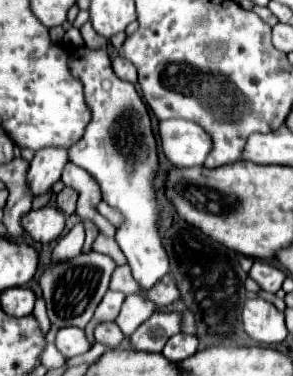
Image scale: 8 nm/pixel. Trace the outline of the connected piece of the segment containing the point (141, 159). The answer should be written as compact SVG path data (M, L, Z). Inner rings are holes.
M87 45L71 47L69 71L83 83L83 97L91 109L91 123L79 143L69 149L69 161L89 171L91 177L101 185L103 201L107 201L111 207L117 207L125 217L125 223L117 229L115 239L125 253L127 263L131 265L133 277L139 283L139 293L125 297L115 323L125 337L129 337L157 311L157 305L149 303L145 293L169 271L169 259L157 233L159 209L153 191L153 177L157 173L157 143L143 99L131 83L121 81L111 71L107 49L91 49Z

